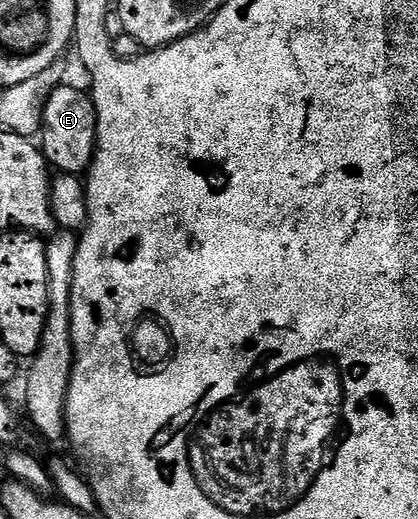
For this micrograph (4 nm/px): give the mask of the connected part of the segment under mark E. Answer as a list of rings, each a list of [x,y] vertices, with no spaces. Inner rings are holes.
[[[62,83],[44,105],[40,132],[41,152],[57,171],[83,174],[92,163],[96,148],[97,119],[91,96],[84,90]]]

